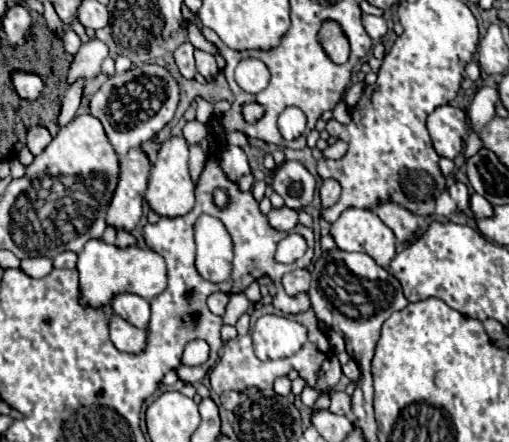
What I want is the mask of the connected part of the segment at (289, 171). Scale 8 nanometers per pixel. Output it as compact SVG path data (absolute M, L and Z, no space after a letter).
M286 160L272 182L272 188L284 198L284 204L292 210L302 210L314 198L316 180L308 168L296 160Z

